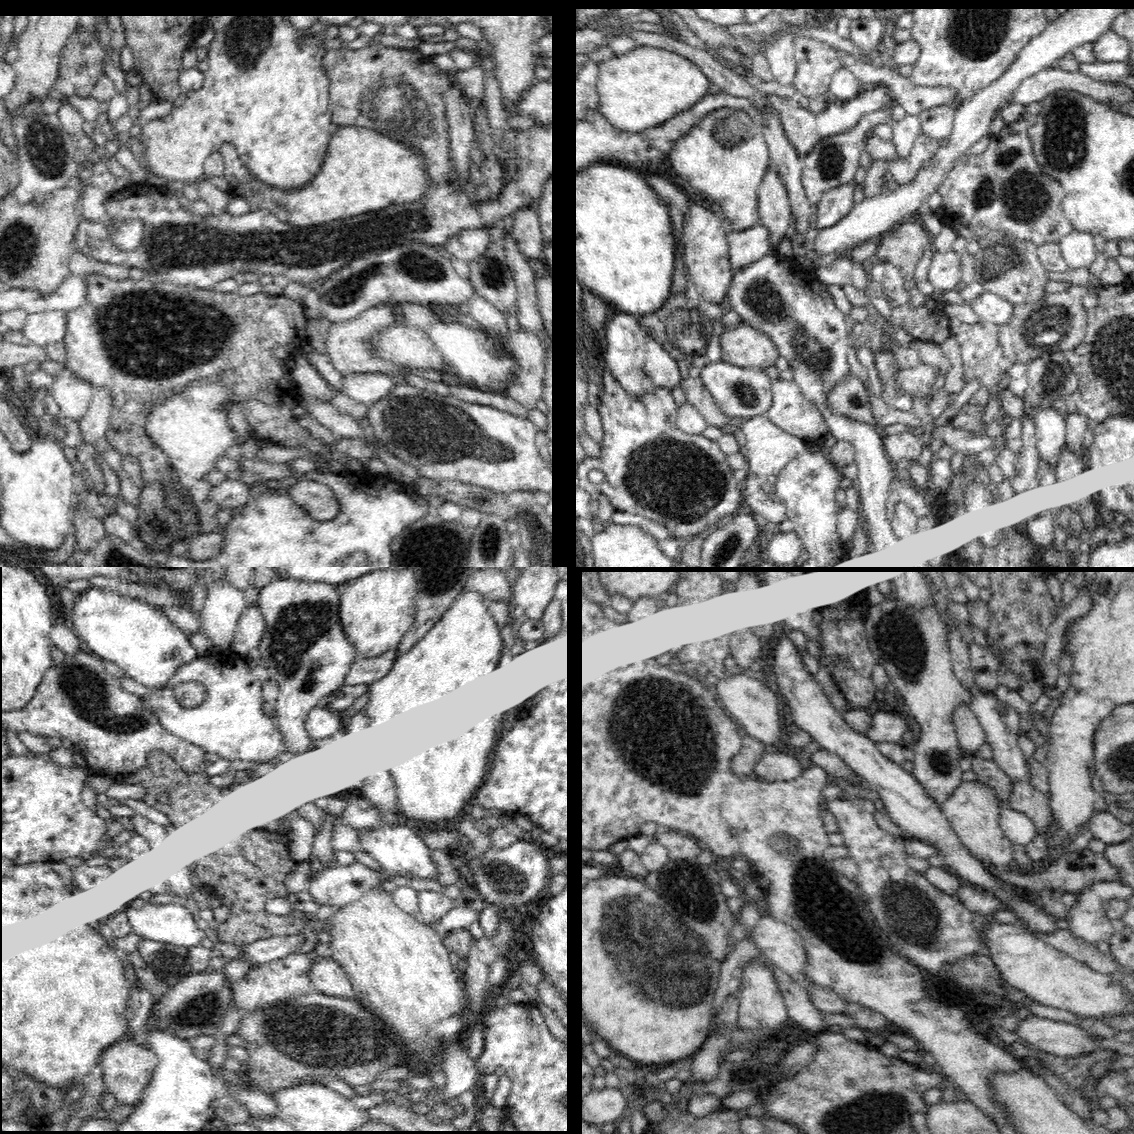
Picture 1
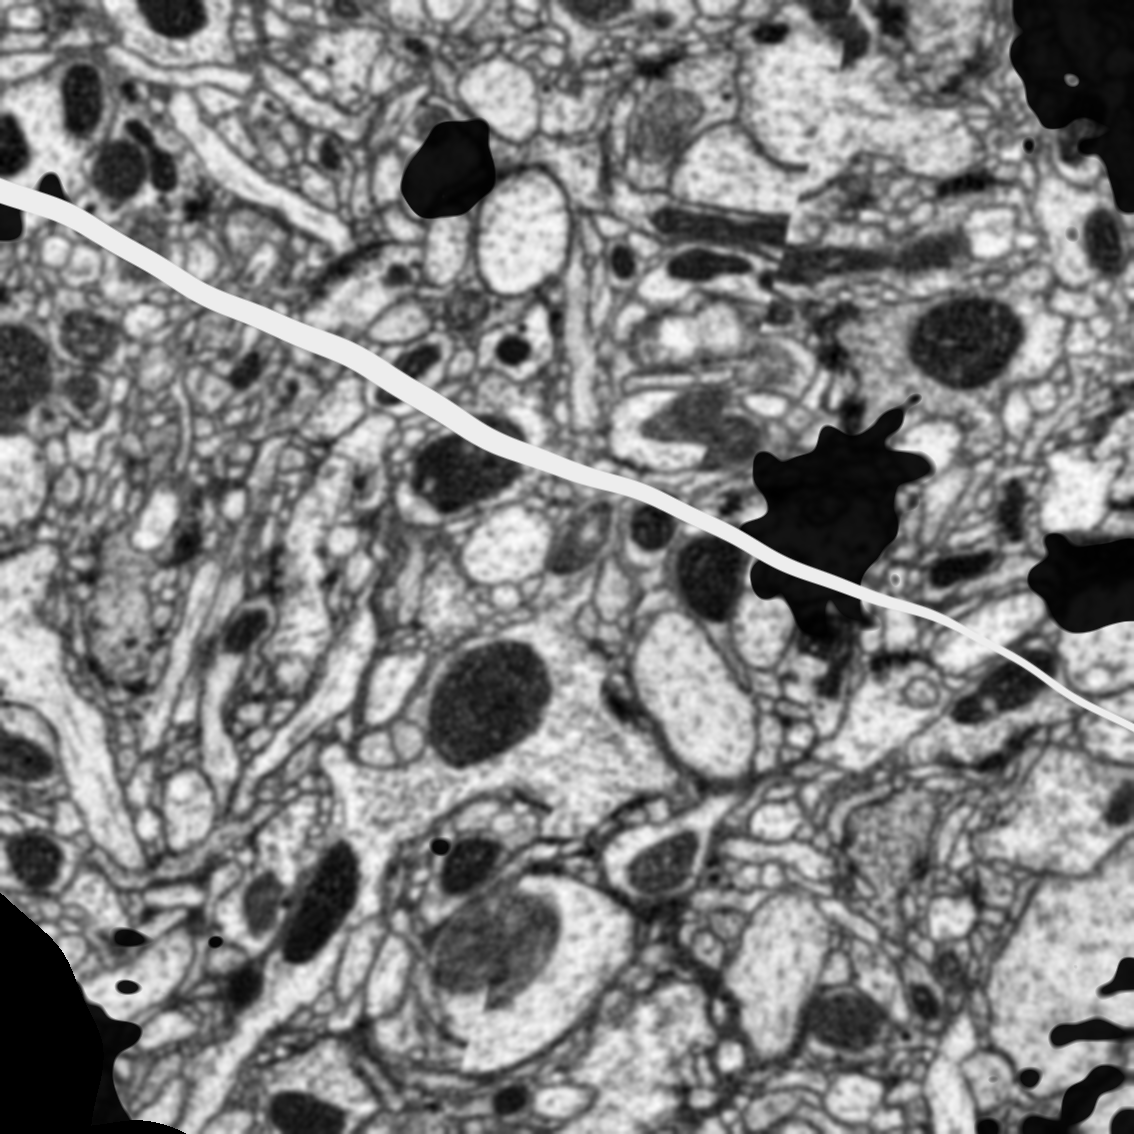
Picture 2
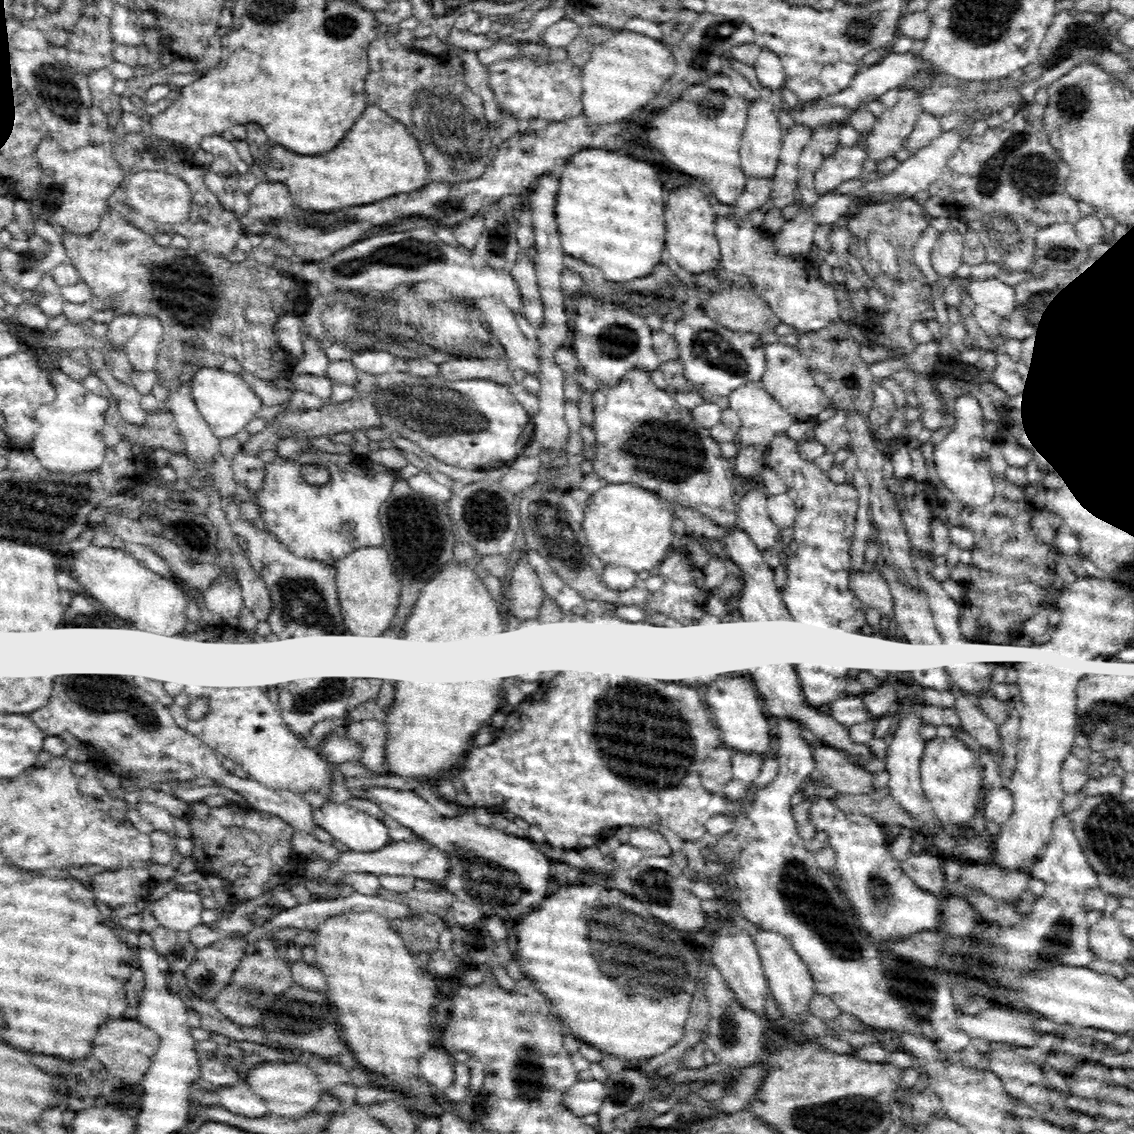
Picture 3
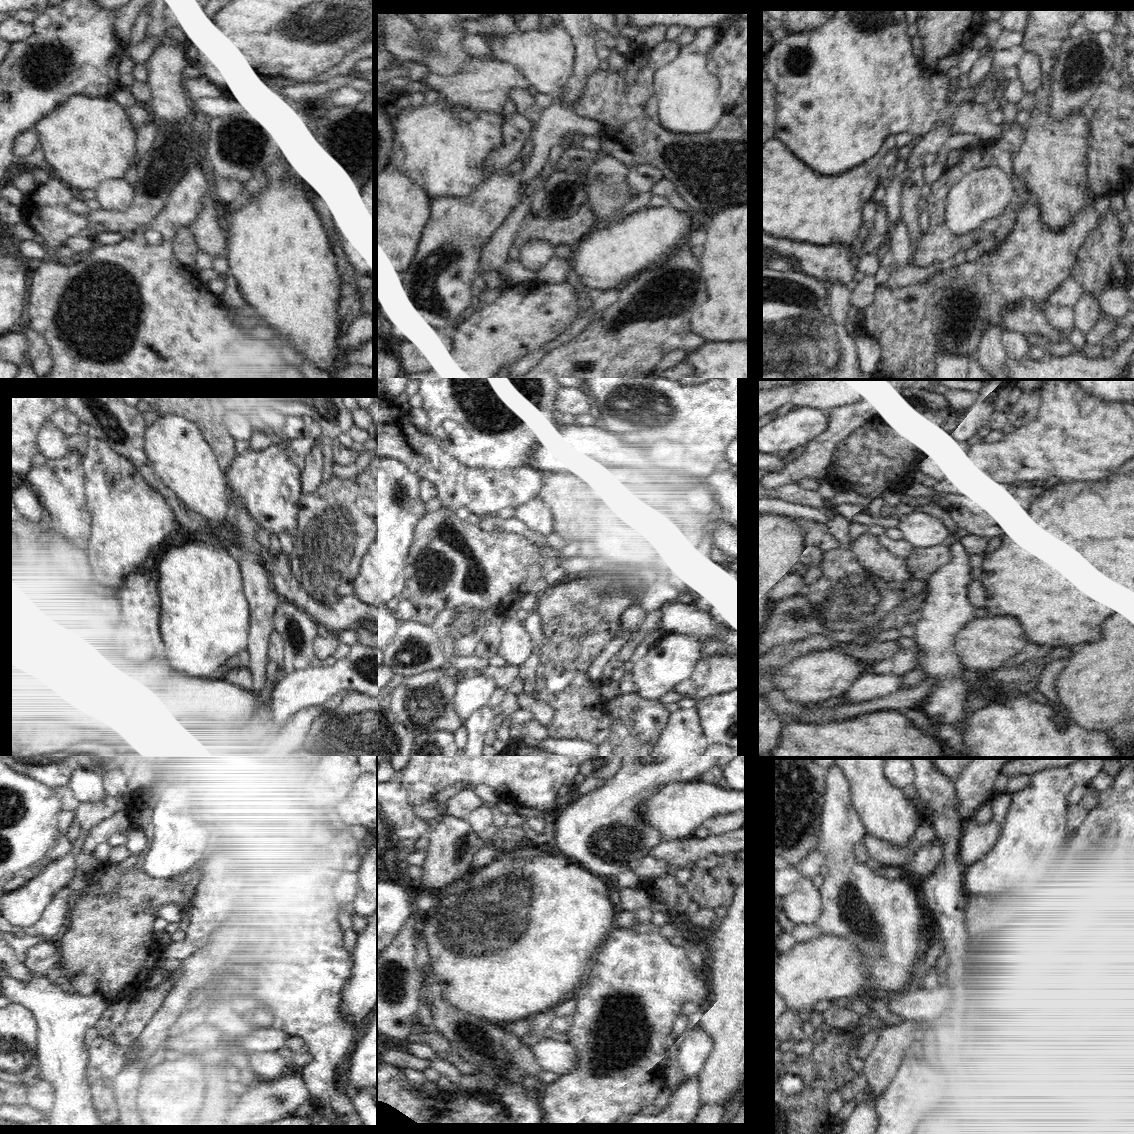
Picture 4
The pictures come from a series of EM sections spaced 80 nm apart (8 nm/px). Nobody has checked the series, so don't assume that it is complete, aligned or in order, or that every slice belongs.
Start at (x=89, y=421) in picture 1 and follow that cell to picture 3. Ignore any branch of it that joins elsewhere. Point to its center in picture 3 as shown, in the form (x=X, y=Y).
(x=143, y=350)

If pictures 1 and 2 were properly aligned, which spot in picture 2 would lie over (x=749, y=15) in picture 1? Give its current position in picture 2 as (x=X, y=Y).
(x=414, y=16)

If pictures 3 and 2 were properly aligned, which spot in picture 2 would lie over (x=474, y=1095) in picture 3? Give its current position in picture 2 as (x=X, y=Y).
(x=688, y=1084)

